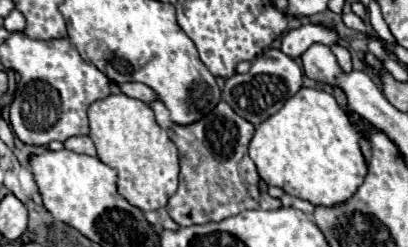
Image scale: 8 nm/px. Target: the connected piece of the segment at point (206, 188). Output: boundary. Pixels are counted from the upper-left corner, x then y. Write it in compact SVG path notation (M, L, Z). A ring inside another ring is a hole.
M154 101L150 107L158 125L170 135L180 151L180 185L166 205L170 217L180 227L222 221L240 211L260 207L260 177L256 165L248 157L248 143L254 135L252 123L238 117L226 101L220 101L202 121L194 121L194 125L174 125L174 121L170 121L170 111L162 101Z

